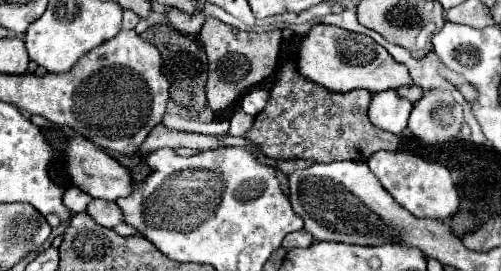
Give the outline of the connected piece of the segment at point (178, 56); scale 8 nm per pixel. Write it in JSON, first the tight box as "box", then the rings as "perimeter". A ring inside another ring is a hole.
{"box":[142,25,208,111],"perimeter":[[[154,25],[148,31],[142,33],[144,39],[152,41],[156,45],[156,49],[162,55],[162,71],[166,75],[166,79],[170,81],[170,97],[172,101],[190,107],[194,111],[202,111],[206,107],[206,95],[204,95],[204,85],[206,85],[206,71],[208,71],[208,63],[206,63],[206,53],[200,47],[200,43],[190,37],[190,35],[182,35],[172,31],[166,25]]]}

